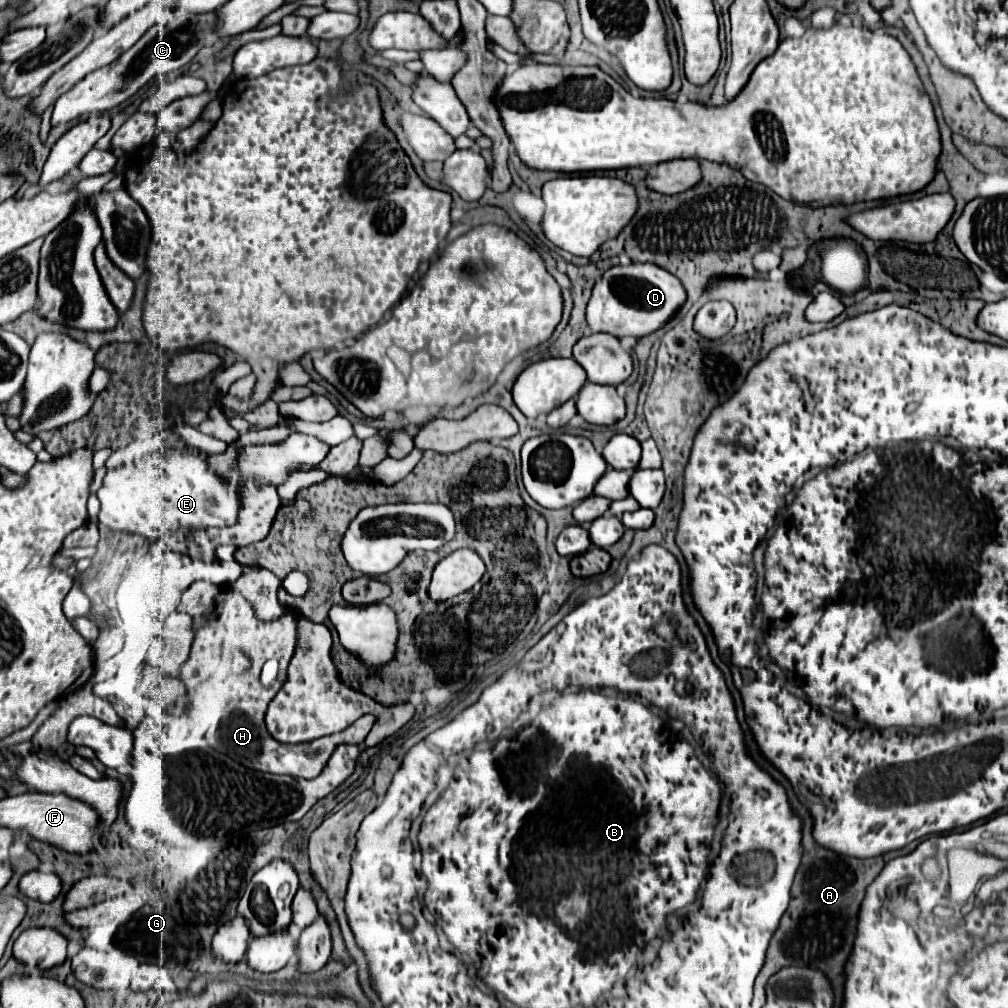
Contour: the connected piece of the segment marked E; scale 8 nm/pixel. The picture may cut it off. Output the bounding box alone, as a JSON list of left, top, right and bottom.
[96,447,242,539]

